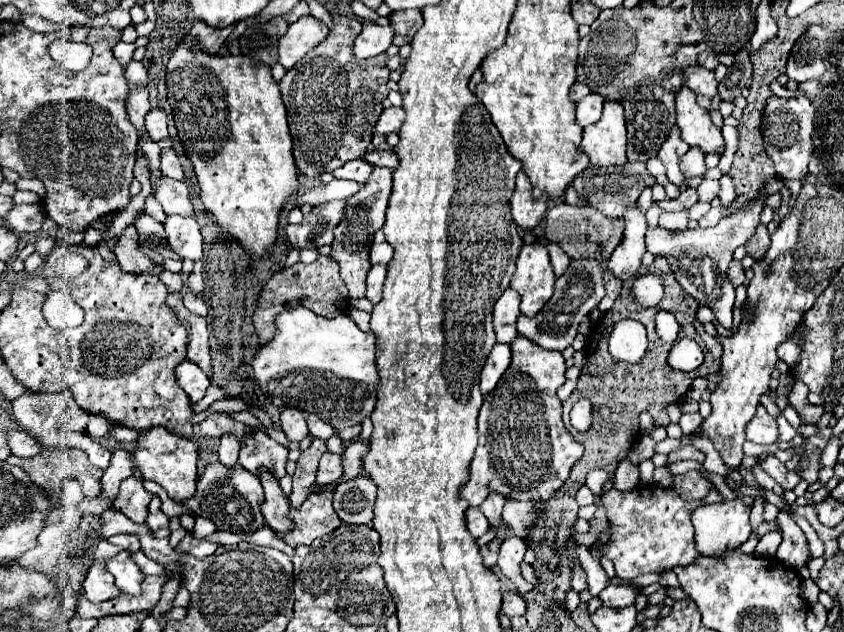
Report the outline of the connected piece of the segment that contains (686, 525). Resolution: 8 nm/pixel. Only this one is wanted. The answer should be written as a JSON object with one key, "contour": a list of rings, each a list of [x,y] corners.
{"contour":[[[640,485],[628,491],[604,491],[602,503],[612,525],[610,541],[604,547],[604,557],[614,563],[616,577],[632,579],[642,573],[662,573],[678,565],[690,565],[698,551],[694,547],[694,527],[690,515],[700,505],[719,503],[723,496],[712,487],[703,501],[684,501],[672,489],[658,485]]]}

